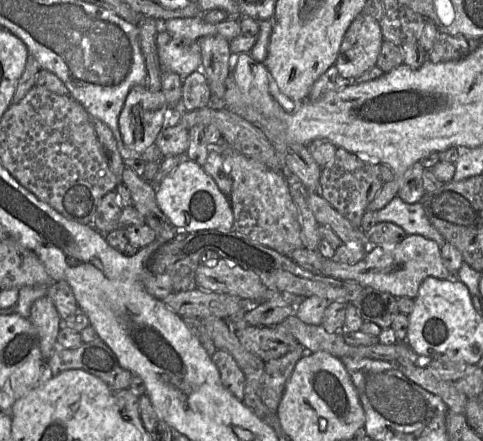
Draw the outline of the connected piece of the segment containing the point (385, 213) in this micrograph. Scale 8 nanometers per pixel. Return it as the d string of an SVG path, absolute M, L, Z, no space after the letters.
M396 195L385 207L374 211L378 222L392 222L400 226L407 235L421 235L441 247L446 241L429 221L421 202L408 204Z

